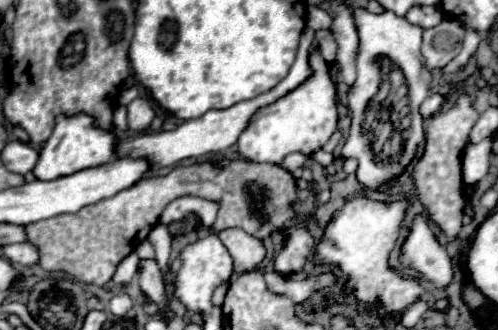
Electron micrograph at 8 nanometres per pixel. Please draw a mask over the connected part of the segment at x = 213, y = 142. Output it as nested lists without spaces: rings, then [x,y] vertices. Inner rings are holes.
[[[306,28],[304,34],[302,34],[302,40],[300,40],[300,48],[298,48],[298,54],[296,54],[296,60],[288,72],[288,76],[276,84],[272,90],[256,96],[256,98],[250,98],[250,100],[242,100],[226,110],[210,110],[206,112],[204,116],[196,118],[196,120],[186,120],[182,122],[176,130],[170,130],[170,132],[154,132],[154,134],[138,134],[138,136],[132,136],[132,138],[126,138],[122,142],[118,142],[116,146],[116,154],[118,156],[148,156],[148,160],[152,160],[152,168],[158,170],[158,168],[164,168],[164,166],[172,166],[184,158],[190,158],[190,156],[202,156],[202,154],[208,154],[208,152],[220,152],[232,144],[236,144],[238,136],[248,128],[248,122],[250,118],[256,114],[256,110],[264,108],[264,106],[270,106],[272,102],[276,102],[278,98],[286,96],[288,92],[292,92],[294,88],[298,88],[304,80],[308,80],[312,76],[312,68],[310,68],[310,48],[314,46],[314,30],[312,28]]]

